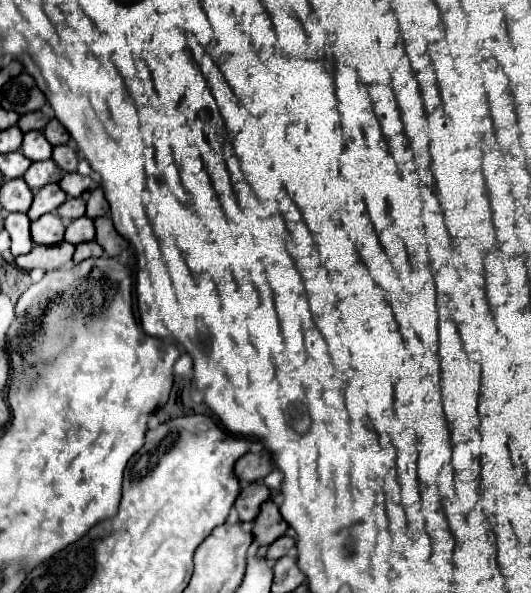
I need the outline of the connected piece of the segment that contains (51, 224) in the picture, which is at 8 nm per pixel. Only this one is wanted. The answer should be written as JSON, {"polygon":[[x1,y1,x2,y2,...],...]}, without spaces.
{"polygon":[[46,213,32,223,32,241,36,245,54,245,64,239,64,225,56,213]]}

